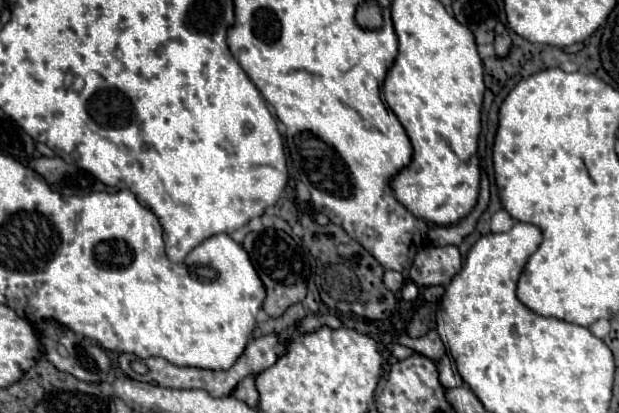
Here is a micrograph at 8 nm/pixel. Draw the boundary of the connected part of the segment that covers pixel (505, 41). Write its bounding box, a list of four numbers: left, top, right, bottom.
[495,23,511,55]

